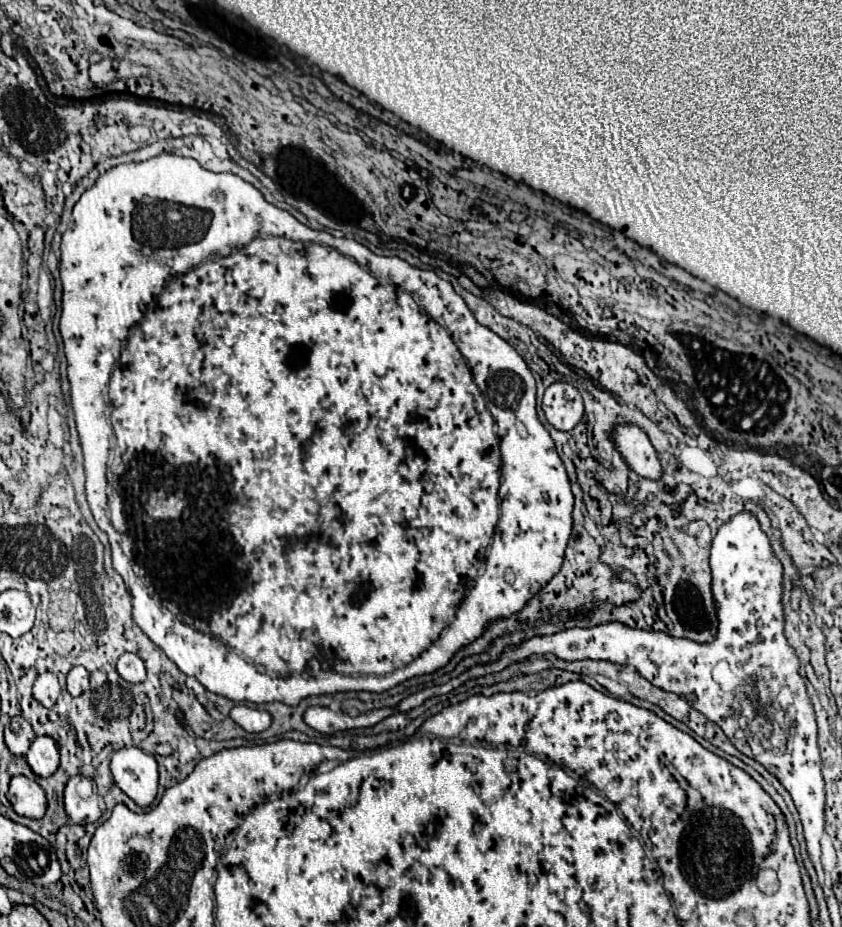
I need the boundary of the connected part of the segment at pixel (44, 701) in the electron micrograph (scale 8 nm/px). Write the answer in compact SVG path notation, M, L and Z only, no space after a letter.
M41 673L33 685L33 697L47 709L55 705L61 695L61 685L53 673Z

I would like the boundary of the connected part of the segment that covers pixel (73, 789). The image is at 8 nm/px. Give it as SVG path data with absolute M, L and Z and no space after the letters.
M73 777L69 779L67 787L65 787L65 811L71 817L73 823L95 823L101 815L103 815L103 807L101 807L101 799L97 795L97 789L93 787L91 797L83 799L77 793L77 785L83 777Z

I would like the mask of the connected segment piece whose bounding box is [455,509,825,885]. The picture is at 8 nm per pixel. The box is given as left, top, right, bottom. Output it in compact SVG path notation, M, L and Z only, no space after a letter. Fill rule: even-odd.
M743 509L719 527L711 547L711 571L713 571L713 595L719 609L719 631L713 643L693 643L683 637L671 637L663 631L643 631L643 629L633 629L623 623L611 621L611 623L595 625L591 629L573 627L573 629L557 631L553 635L525 639L521 645L505 649L497 661L487 665L473 665L471 669L463 671L459 677L455 677L455 683L461 685L467 679L503 671L513 661L523 661L529 655L555 655L565 661L603 659L619 665L627 665L627 663L633 665L655 687L661 687L663 691L671 691L679 695L699 713L703 713L709 721L717 723L741 753L759 761L769 773L773 773L783 783L783 787L791 793L795 807L801 815L805 839L807 839L807 852L823 885L825 873L821 867L820 839L825 832L825 781L821 775L821 757L817 747L817 721L805 689L805 681L799 675L799 659L795 657L795 651L791 649L791 645L783 635L783 625L785 625L783 583L781 583L783 565L771 547L769 535L761 529L761 523L751 511ZM721 665L727 665L725 671L729 671L723 677L719 675Z

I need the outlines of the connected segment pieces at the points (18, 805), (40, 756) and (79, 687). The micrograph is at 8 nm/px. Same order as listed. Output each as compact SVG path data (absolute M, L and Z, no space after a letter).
M15 775L9 785L9 793L15 797L13 809L19 815L41 819L47 809L47 799L43 789L37 785L37 781L27 779L25 775Z
M37 737L25 757L33 773L39 777L49 777L59 767L59 749L51 737Z
M73 667L67 675L67 691L77 697L89 689L89 673L85 667Z

